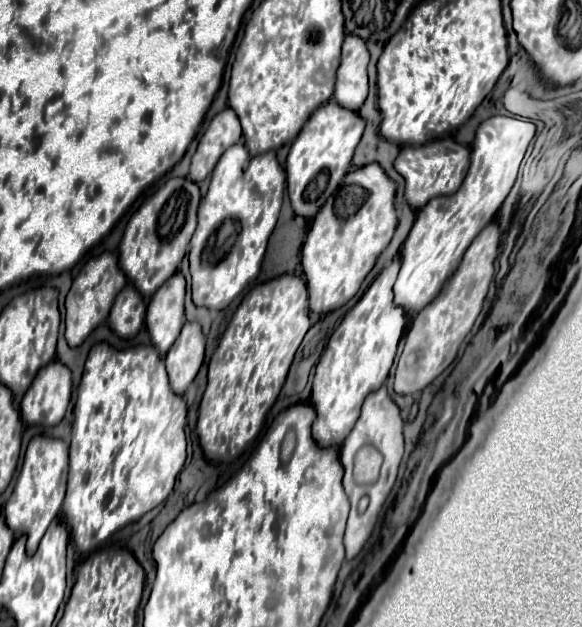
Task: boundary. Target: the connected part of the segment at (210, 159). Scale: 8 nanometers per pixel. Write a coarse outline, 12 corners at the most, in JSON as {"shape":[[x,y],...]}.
{"shape":[[225,108],[211,120],[191,160],[197,184],[221,154],[241,140],[237,114]]}

